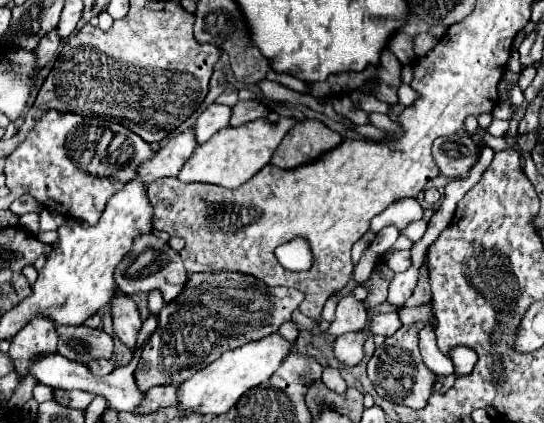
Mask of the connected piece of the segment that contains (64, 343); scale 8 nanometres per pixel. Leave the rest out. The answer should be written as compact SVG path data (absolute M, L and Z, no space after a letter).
M59 325L57 335L59 335L57 353L67 359L73 359L79 363L87 363L99 357L111 359L113 339L101 329L91 329L87 325L79 325L79 327Z

